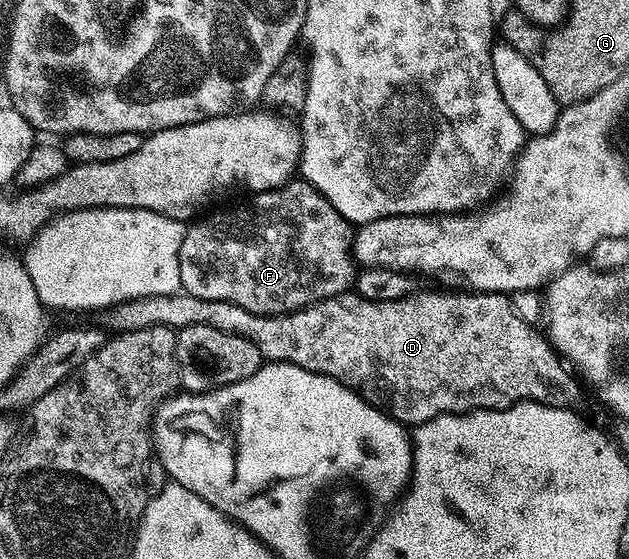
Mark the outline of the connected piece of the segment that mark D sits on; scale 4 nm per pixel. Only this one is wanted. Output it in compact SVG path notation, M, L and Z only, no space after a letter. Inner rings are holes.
M431 290L428 294L418 294L412 292L397 300L385 300L384 302L374 302L347 292L338 298L326 298L320 302L314 302L311 306L306 306L300 310L294 310L288 314L254 314L237 304L229 304L225 300L201 300L201 296L193 296L186 292L178 294L162 294L161 296L149 296L148 298L135 298L133 301L121 302L114 307L115 330L140 330L150 326L170 326L172 330L178 332L187 326L205 324L209 328L217 328L221 332L229 332L257 344L257 348L262 352L267 362L288 362L297 368L305 368L309 372L324 374L330 378L336 378L342 386L347 386L369 403L377 406L380 410L391 415L397 422L402 422L404 427L414 428L425 420L433 420L442 414L469 414L472 410L502 410L504 406L513 406L516 402L541 402L548 406L561 406L564 408L574 407L575 401L579 398L579 386L575 383L575 378L562 366L560 355L546 337L543 338L535 331L536 327L532 323L525 321L519 315L518 310L513 308L510 297L503 292L466 292L467 294L438 294Z

